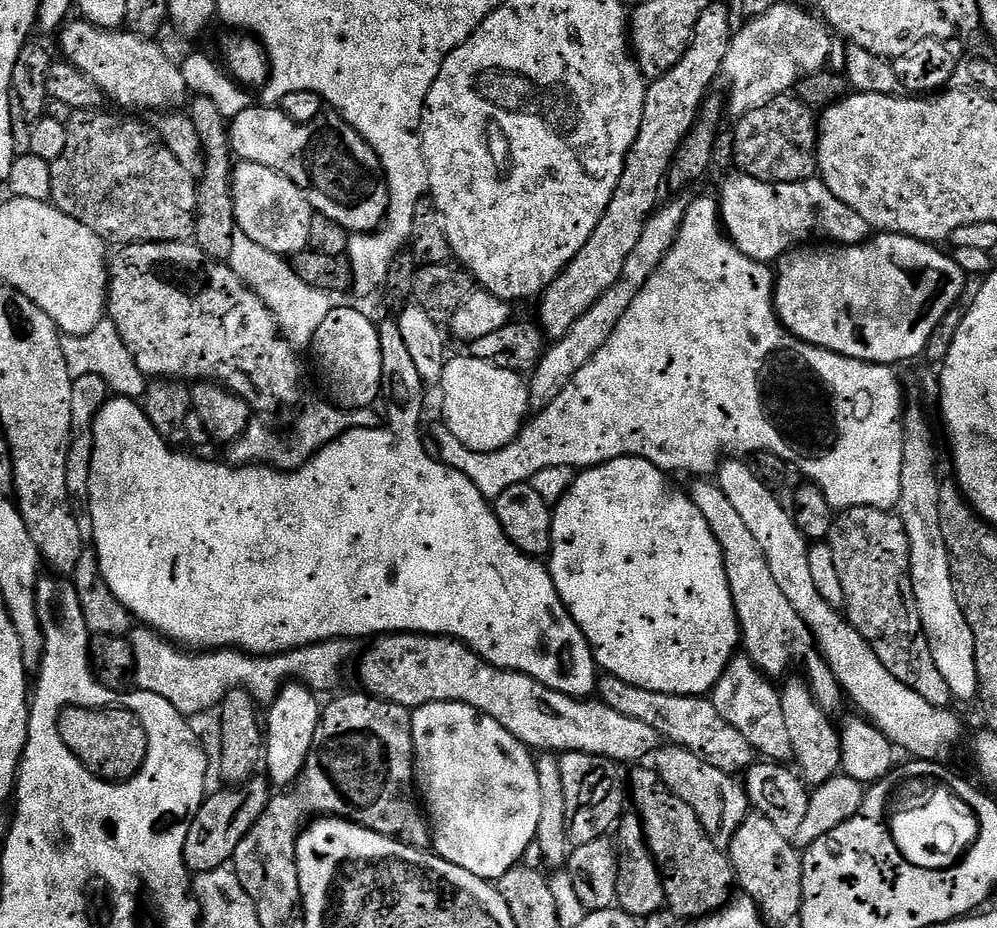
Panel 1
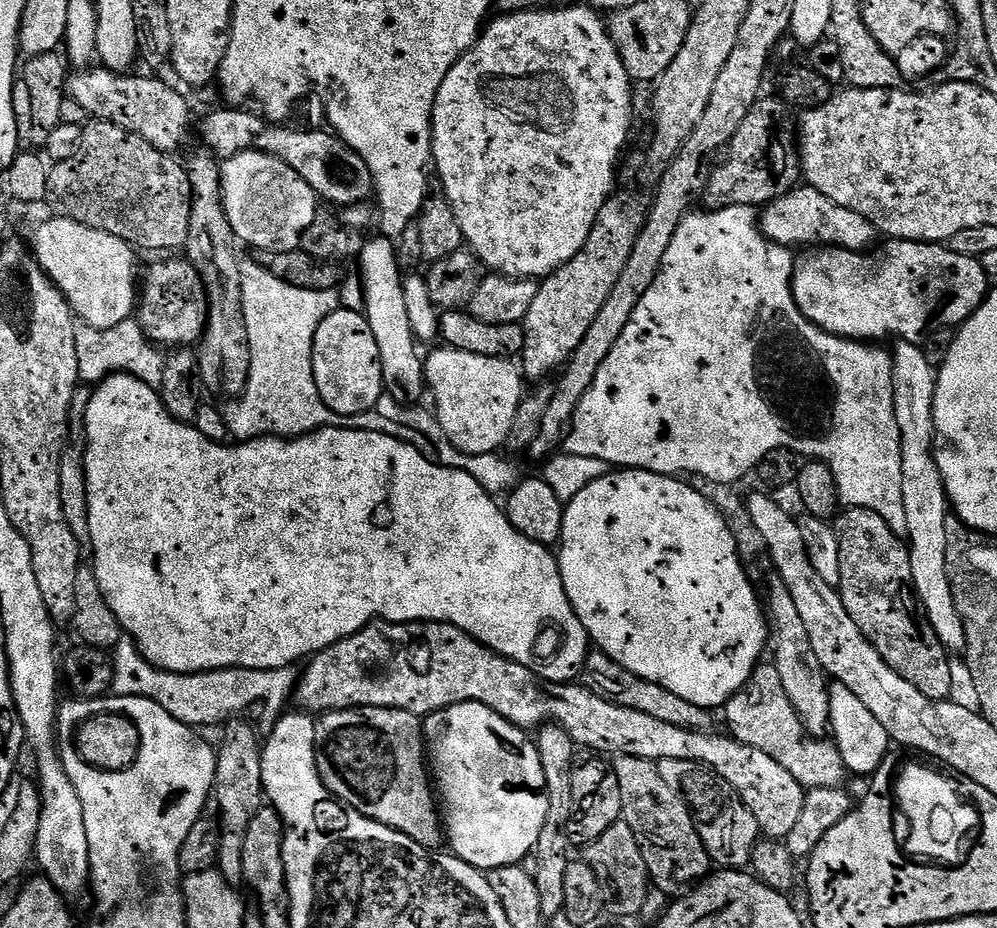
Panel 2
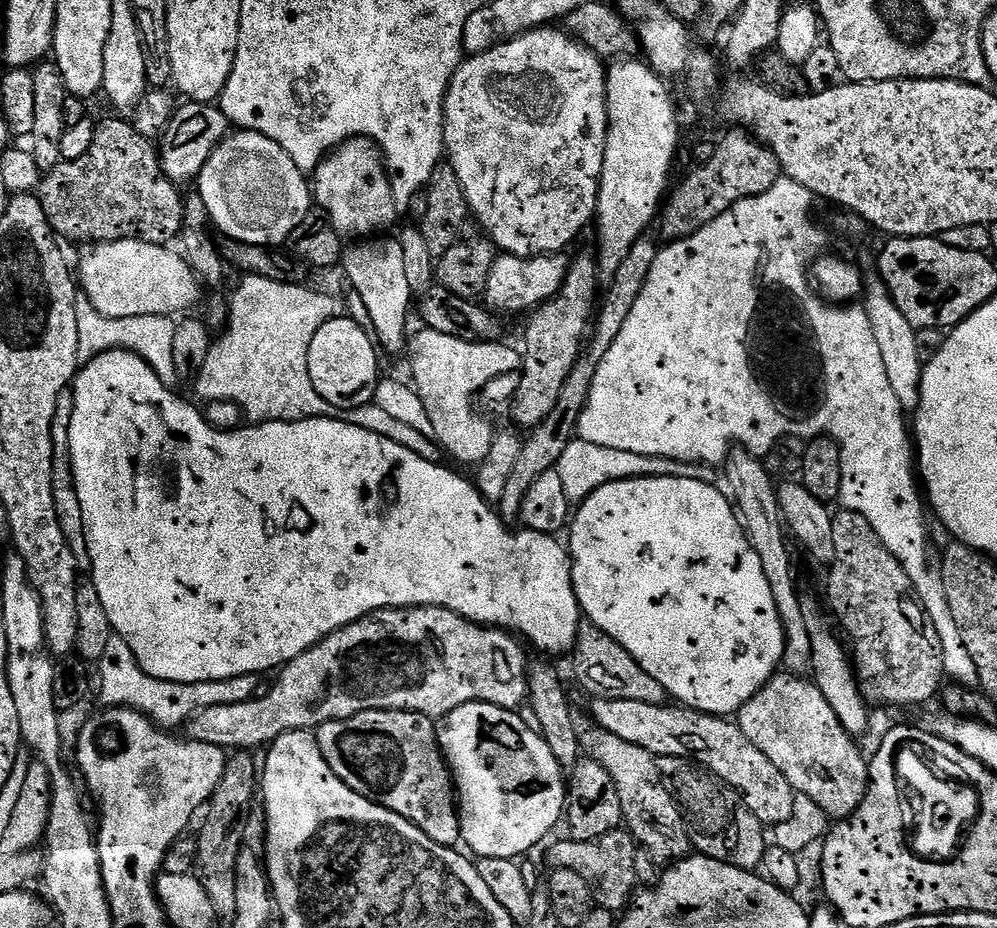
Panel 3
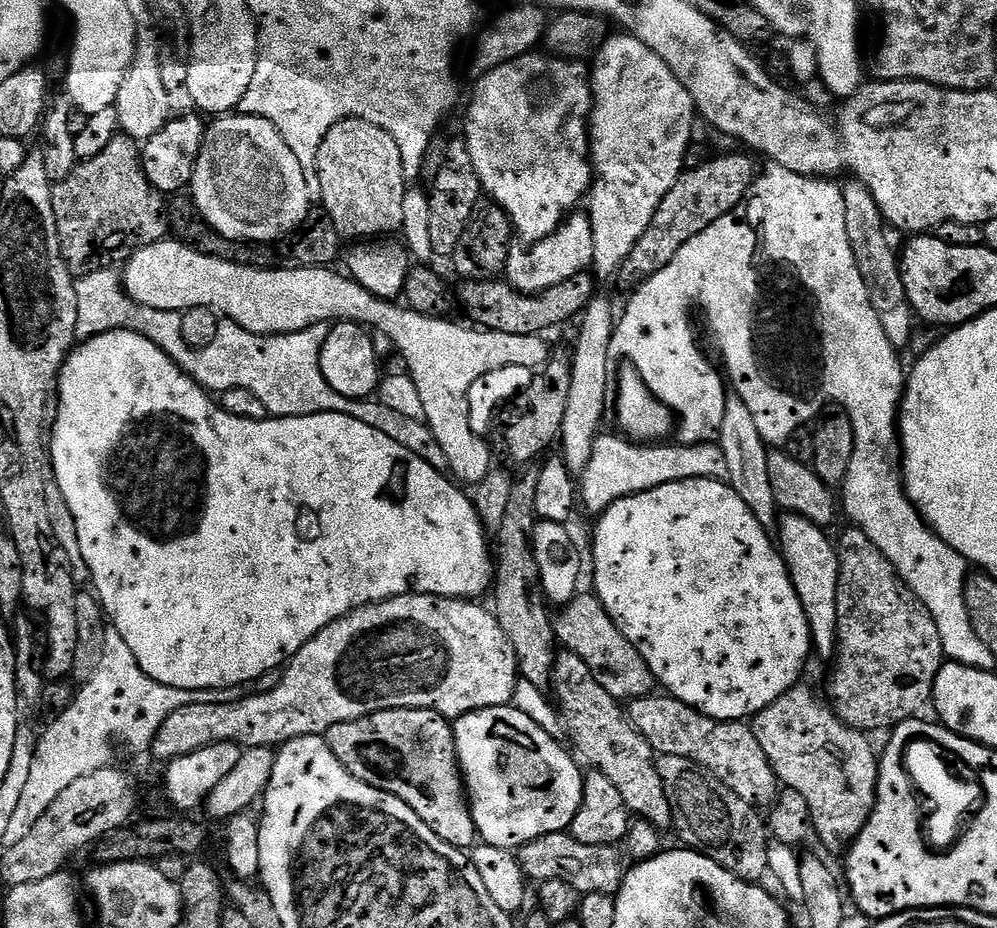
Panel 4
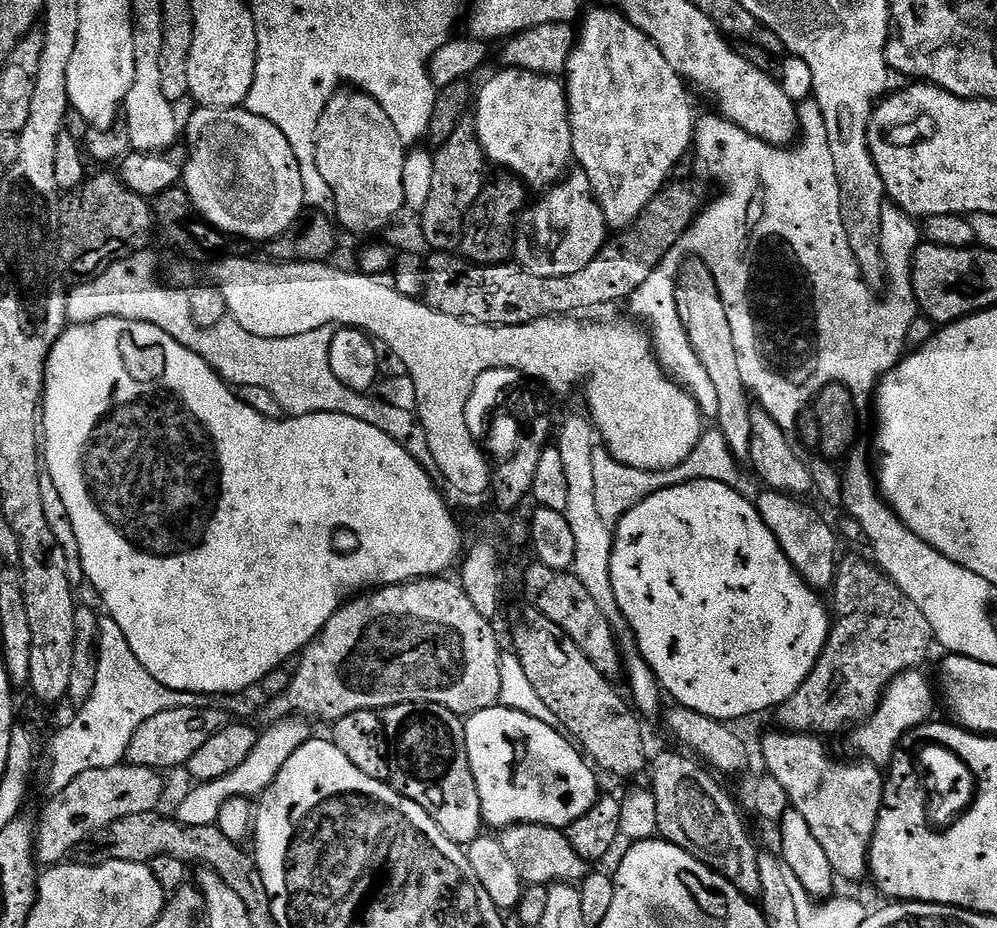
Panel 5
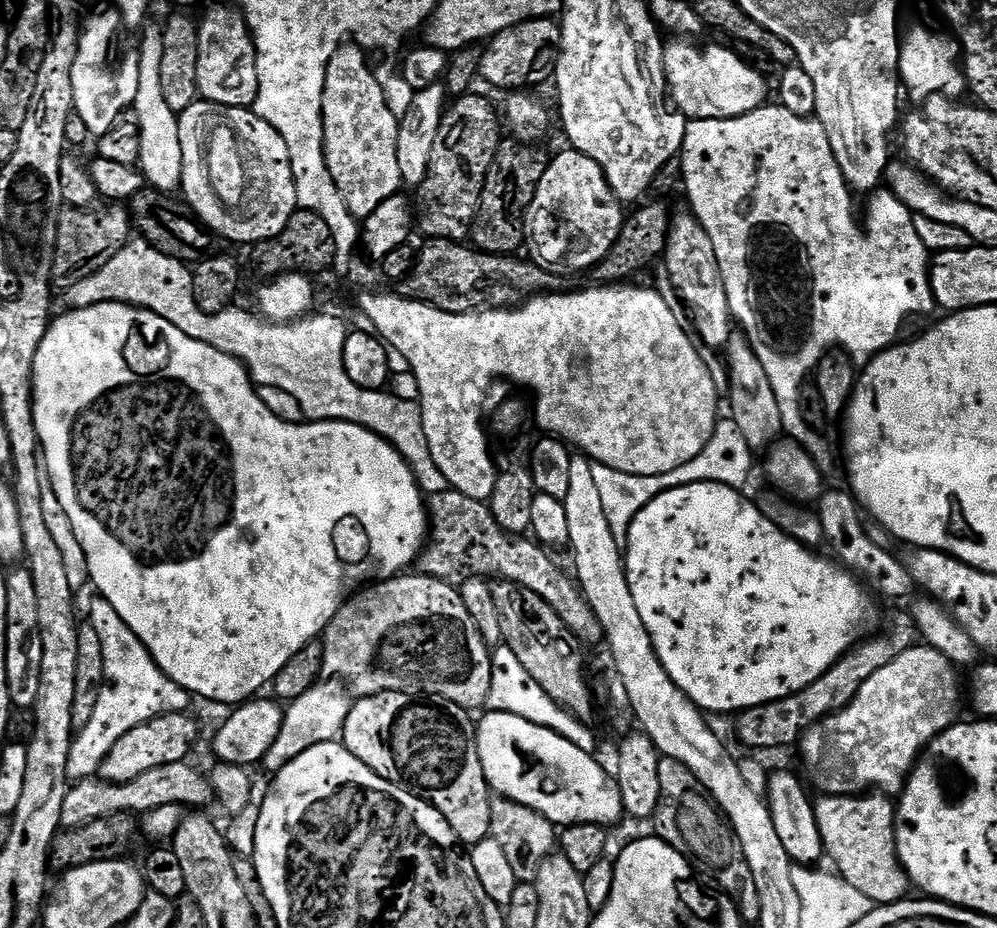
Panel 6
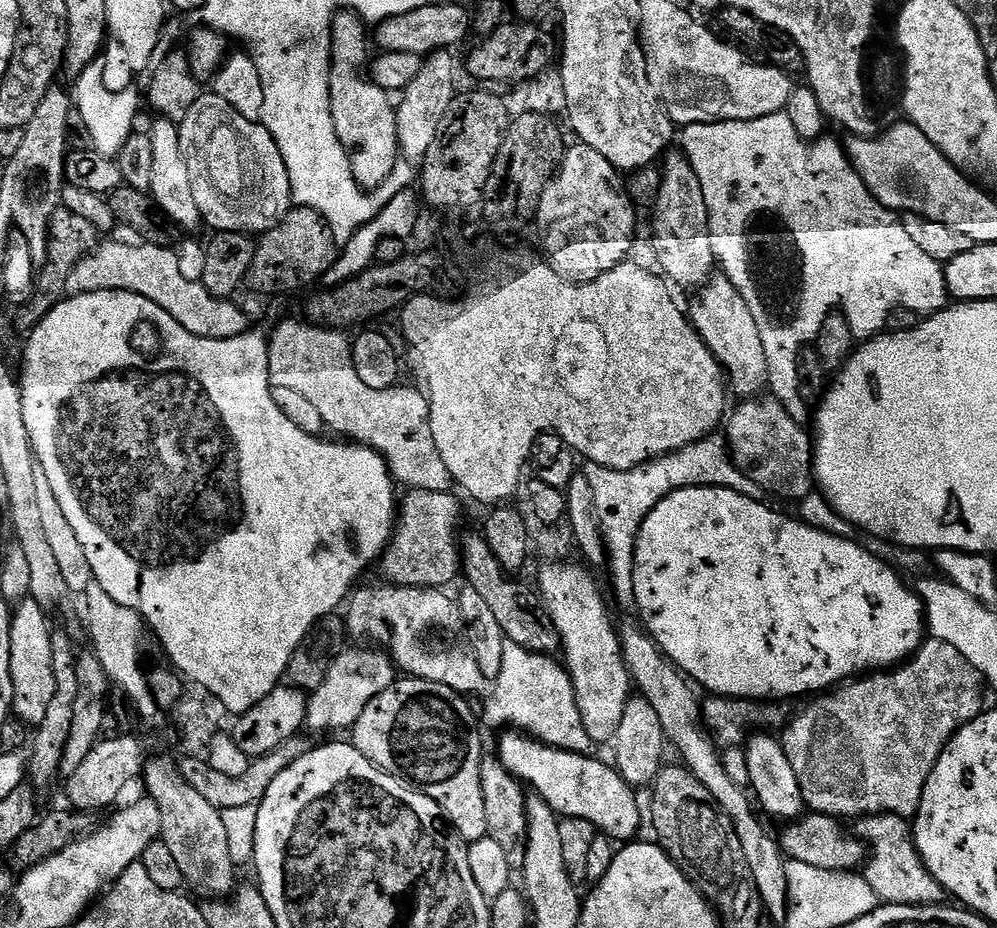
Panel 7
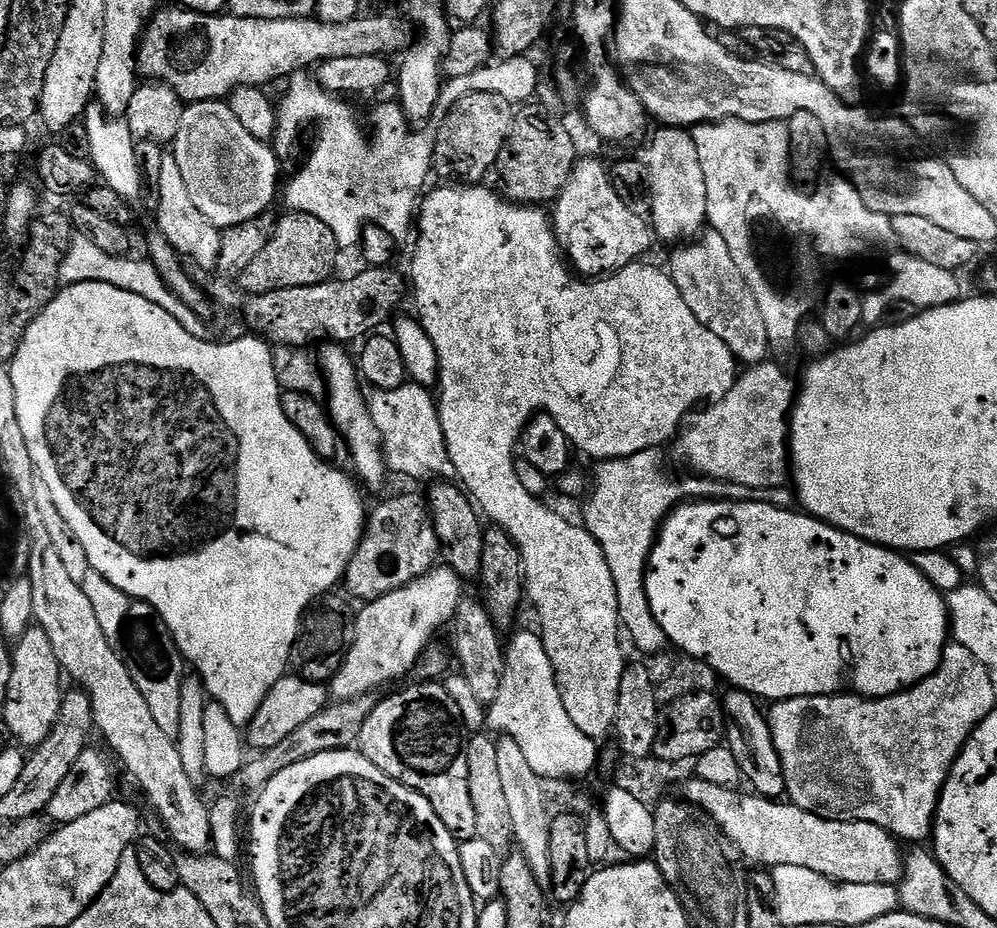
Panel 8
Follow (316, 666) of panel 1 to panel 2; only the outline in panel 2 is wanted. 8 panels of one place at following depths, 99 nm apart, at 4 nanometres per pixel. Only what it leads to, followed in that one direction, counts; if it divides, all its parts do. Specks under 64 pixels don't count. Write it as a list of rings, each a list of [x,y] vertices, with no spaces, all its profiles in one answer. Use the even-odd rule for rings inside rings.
[[[121,638],[112,656],[112,692],[118,696],[150,698],[162,706],[178,722],[204,730],[207,724],[220,724],[239,717],[247,708],[261,704],[272,718],[279,717],[289,707],[298,683],[295,667],[274,670],[223,668],[213,672],[167,672],[155,668],[131,638]],[[289,700],[289,704],[288,704]],[[288,704],[288,705],[287,705]]]

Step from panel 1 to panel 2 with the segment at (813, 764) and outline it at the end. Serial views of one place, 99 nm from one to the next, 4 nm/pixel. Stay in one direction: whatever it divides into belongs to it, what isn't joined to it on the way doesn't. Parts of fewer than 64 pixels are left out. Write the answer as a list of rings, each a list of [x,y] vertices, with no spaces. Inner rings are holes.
[[[769,575],[768,596],[766,592],[766,619],[770,629],[770,662],[778,670],[782,678],[782,687],[786,689],[786,698],[790,698],[790,706],[800,715],[800,721],[806,726],[809,736],[823,737],[829,731],[830,722],[830,694],[828,693],[830,677],[825,672],[822,662],[818,662],[818,653],[810,642],[810,633],[802,623],[802,617],[798,615],[794,598],[790,590],[786,590],[786,582],[778,575]]]

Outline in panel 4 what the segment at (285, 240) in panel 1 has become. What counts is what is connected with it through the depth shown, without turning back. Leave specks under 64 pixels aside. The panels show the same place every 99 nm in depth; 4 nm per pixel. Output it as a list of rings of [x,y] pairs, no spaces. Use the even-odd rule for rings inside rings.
[[[225,114],[215,117],[211,123],[205,127],[204,141],[194,166],[190,185],[192,203],[204,215],[206,222],[214,226],[214,230],[218,230],[218,234],[222,234],[227,240],[283,241],[284,237],[290,235],[307,218],[310,211],[305,175],[302,174],[302,162],[294,158],[294,150],[286,146],[286,138],[282,138],[274,122],[266,118]]]

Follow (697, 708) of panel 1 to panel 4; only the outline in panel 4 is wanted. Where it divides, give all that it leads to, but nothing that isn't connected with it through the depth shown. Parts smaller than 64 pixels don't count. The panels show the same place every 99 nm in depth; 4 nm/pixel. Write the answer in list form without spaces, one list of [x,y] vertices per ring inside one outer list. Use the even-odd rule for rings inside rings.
[[[577,594],[555,613],[554,627],[556,639],[567,651],[578,654],[586,666],[594,674],[598,686],[606,690],[616,700],[631,702],[641,700],[644,696],[653,695],[657,687],[650,666],[642,658],[638,650],[634,650],[631,642],[624,637],[622,630],[614,626],[614,622],[604,609],[604,604],[594,594]]]

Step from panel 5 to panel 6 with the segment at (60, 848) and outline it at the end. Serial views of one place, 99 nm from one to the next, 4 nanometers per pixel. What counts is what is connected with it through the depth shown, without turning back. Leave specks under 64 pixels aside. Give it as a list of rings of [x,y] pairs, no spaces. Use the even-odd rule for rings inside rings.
[[[174,762],[170,766],[154,766],[154,770],[146,770],[146,774],[138,774],[138,778],[125,784],[112,784],[109,780],[99,778],[77,780],[62,797],[60,823],[64,828],[77,828],[91,820],[113,816],[119,812],[143,814],[167,804],[181,806],[210,802],[212,804],[214,800],[213,785],[210,780],[210,785],[208,785],[207,778],[198,769],[191,768],[190,765],[191,763],[188,762]]]

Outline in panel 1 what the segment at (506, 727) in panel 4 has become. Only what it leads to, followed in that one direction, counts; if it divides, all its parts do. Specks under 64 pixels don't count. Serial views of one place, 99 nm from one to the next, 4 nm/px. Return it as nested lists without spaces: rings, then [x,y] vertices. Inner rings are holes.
[[[455,700],[446,702],[430,702],[421,708],[411,709],[412,713],[412,741],[414,742],[414,783],[422,793],[422,804],[426,809],[427,819],[432,829],[432,848],[436,855],[446,862],[454,862],[454,866],[462,866],[462,870],[470,870],[478,878],[489,882],[499,882],[511,868],[517,867],[524,856],[524,851],[533,847],[536,831],[538,830],[538,817],[542,814],[542,790],[538,790],[538,770],[533,753],[525,748],[524,743],[514,734],[510,734],[501,724],[494,722],[484,712],[471,708],[469,704],[461,704]]]

